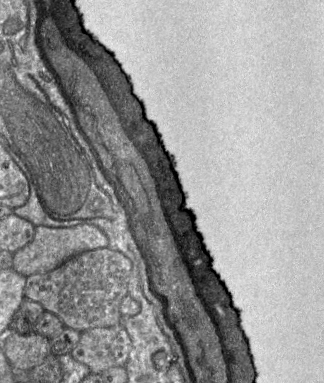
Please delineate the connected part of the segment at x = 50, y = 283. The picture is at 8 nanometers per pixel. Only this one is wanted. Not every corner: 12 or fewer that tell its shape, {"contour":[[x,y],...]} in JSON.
{"contour":[[86,251],[24,297],[79,332],[122,323],[131,261]]}

